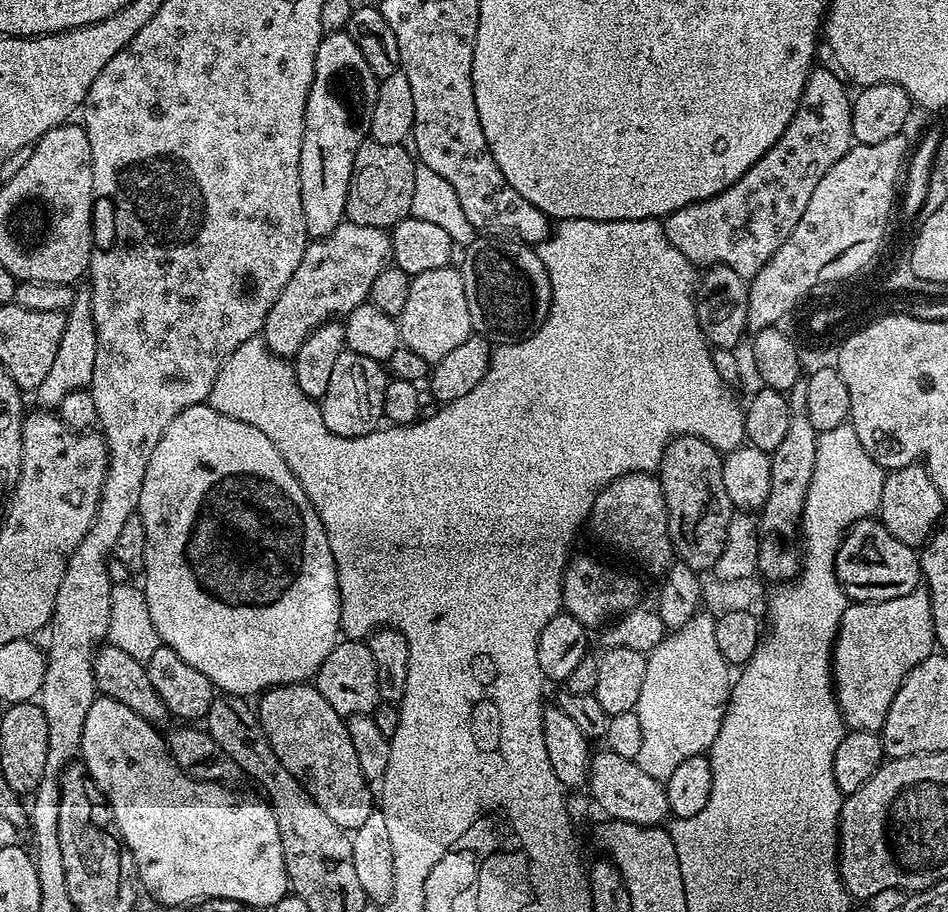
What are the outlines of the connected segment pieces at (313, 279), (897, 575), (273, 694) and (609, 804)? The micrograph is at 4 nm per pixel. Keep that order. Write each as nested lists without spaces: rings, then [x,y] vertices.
[[[342,222],[330,234],[313,239],[309,243],[307,250],[302,254],[302,262],[298,262],[298,270],[294,270],[294,274],[290,274],[290,282],[286,282],[286,286],[282,286],[282,294],[278,294],[278,302],[274,302],[274,306],[270,306],[270,314],[266,314],[266,322],[262,329],[262,339],[275,356],[281,358],[295,357],[296,351],[302,346],[302,342],[306,342],[306,338],[311,334],[318,325],[331,321],[333,318],[343,318],[348,315],[350,310],[354,310],[360,304],[368,300],[370,294],[370,286],[374,286],[374,278],[378,278],[378,274],[382,274],[382,270],[389,267],[392,259],[392,238],[391,235],[383,228],[375,228],[374,226],[358,226],[357,224],[349,224]]]
[[[876,518],[859,520],[844,533],[836,555],[836,576],[852,602],[902,598],[902,594],[910,594],[922,584],[917,549],[906,546],[906,542],[898,542]]]
[[[308,682],[282,684],[278,688],[269,688],[259,700],[259,723],[265,730],[274,754],[278,756],[283,766],[286,766],[290,774],[303,784],[314,802],[340,828],[355,830],[358,826],[362,826],[362,822],[366,822],[366,818],[370,818],[374,810],[374,788],[362,774],[362,766],[358,766],[358,754],[354,754],[354,742],[350,742],[345,717],[338,715],[334,706],[330,706],[330,702],[322,698],[320,691]]]
[[[601,750],[593,755],[586,792],[592,795],[593,802],[605,812],[605,817],[613,820],[660,826],[670,816],[664,784],[650,778],[650,774],[642,770],[642,766],[638,766],[635,760],[622,758],[622,754]]]

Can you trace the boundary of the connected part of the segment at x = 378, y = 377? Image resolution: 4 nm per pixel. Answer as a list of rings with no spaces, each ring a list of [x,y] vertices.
[[[347,350],[338,354],[338,362],[334,362],[334,370],[330,373],[330,386],[326,386],[326,394],[320,404],[320,413],[326,426],[342,438],[358,438],[377,431],[378,425],[384,420],[384,395],[389,379],[385,365],[379,360]]]

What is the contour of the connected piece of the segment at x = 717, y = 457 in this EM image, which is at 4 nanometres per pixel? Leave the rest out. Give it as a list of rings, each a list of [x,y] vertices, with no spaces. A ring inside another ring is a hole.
[[[698,436],[673,438],[660,459],[658,477],[668,511],[668,536],[679,563],[690,566],[697,574],[714,568],[734,517],[726,486],[722,486],[723,465],[721,453]]]

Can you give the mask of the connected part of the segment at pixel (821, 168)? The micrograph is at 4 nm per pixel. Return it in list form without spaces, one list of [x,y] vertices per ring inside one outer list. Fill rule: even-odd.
[[[817,67],[809,74],[804,87],[804,97],[796,107],[790,126],[786,126],[782,138],[778,138],[778,142],[774,142],[774,146],[770,146],[770,150],[766,150],[766,154],[762,154],[762,158],[758,158],[758,162],[754,162],[754,166],[750,166],[750,170],[746,170],[746,174],[742,174],[738,182],[734,182],[714,198],[694,202],[674,214],[663,217],[666,238],[692,265],[721,264],[734,270],[734,274],[739,276],[745,278],[756,276],[766,266],[766,262],[770,262],[778,246],[786,242],[790,230],[798,226],[798,218],[802,218],[806,206],[810,203],[814,186],[822,182],[822,174],[826,174],[826,170],[830,170],[830,166],[834,166],[834,162],[838,162],[842,154],[851,150],[854,143],[852,139],[853,97],[850,92],[848,96],[847,90],[844,89],[845,81],[831,67],[828,68]]]

